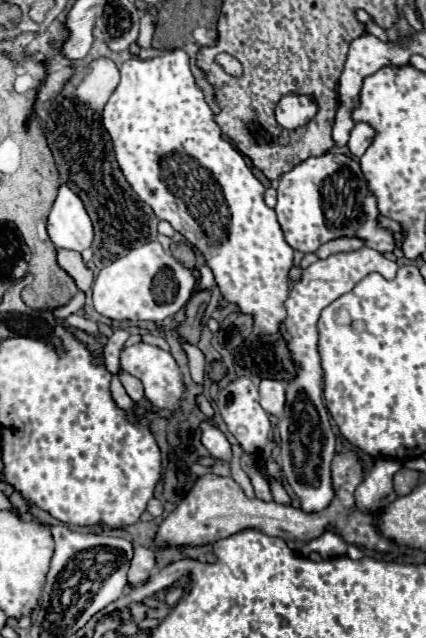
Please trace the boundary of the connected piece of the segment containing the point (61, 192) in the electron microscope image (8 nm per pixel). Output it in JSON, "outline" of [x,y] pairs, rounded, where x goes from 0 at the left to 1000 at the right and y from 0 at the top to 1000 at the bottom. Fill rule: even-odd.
{"outline":[[[138,274],[141,293],[124,318],[110,362],[134,390],[195,393],[218,381],[218,353],[190,312],[153,290]]]}

